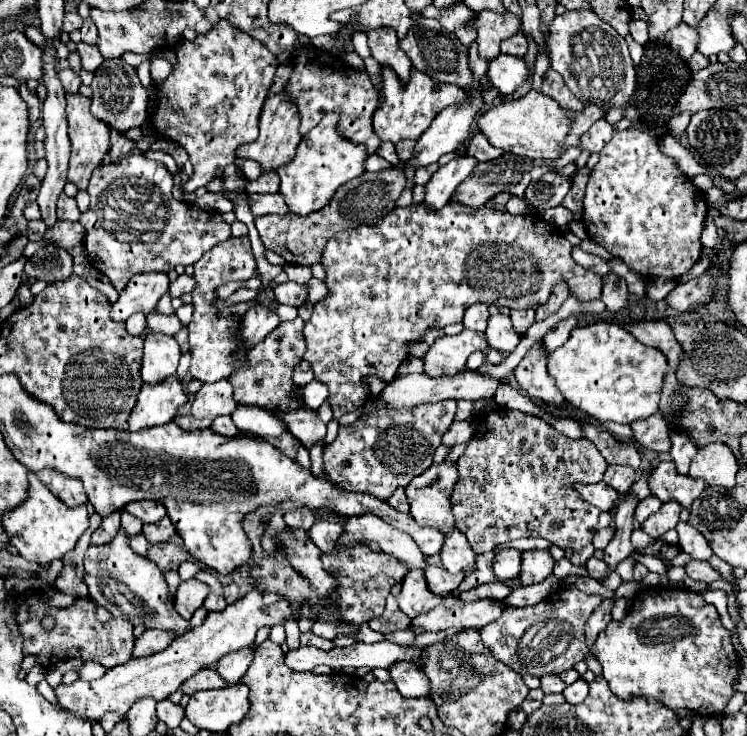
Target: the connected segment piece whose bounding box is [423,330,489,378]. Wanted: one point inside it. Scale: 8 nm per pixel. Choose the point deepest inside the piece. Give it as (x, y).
(448, 355)

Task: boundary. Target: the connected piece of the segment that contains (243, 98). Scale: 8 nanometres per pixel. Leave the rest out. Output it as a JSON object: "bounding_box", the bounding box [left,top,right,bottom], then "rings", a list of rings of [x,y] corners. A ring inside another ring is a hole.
{"bounding_box":[149,20,277,194],"rings":[[[219,20],[211,30],[199,34],[195,40],[179,40],[177,44],[177,62],[173,72],[161,80],[151,82],[157,90],[157,104],[149,110],[151,124],[155,132],[177,142],[189,154],[189,162],[193,164],[193,174],[187,182],[183,182],[183,192],[191,194],[199,186],[207,186],[209,182],[223,176],[225,166],[235,164],[237,148],[241,144],[253,142],[257,138],[257,122],[261,116],[261,108],[269,96],[269,88],[277,70],[277,56],[265,48],[259,40],[251,38],[247,32],[229,24],[229,20]]]}

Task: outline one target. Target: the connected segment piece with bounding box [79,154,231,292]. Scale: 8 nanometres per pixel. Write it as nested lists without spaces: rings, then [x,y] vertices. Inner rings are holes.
[[[141,154],[101,164],[93,170],[87,188],[91,204],[79,222],[87,230],[85,250],[89,264],[105,274],[117,292],[137,272],[169,272],[177,264],[195,264],[207,250],[231,236],[231,228],[219,212],[177,202],[171,188],[173,174],[161,162],[147,160]]]

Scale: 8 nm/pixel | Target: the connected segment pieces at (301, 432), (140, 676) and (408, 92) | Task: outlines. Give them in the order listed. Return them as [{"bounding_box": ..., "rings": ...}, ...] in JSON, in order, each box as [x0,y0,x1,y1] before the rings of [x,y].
[{"bounding_box":[229,316,327,450],"rings":[[[297,316],[295,320],[281,322],[265,340],[261,340],[255,348],[251,348],[249,356],[253,356],[253,360],[257,360],[257,368],[249,368],[249,372],[231,374],[229,382],[233,384],[233,395],[237,404],[263,406],[267,410],[273,410],[285,422],[287,430],[307,450],[311,450],[315,444],[319,444],[325,438],[327,426],[317,418],[317,412],[311,412],[305,408],[303,400],[293,400],[293,396],[289,396],[289,388],[293,388],[291,372],[293,372],[293,366],[299,364],[303,354],[305,354],[303,320]]]},{"bounding_box":[57,588,293,720],"rings":[[[251,588],[243,598],[229,604],[221,612],[209,612],[203,620],[203,626],[191,628],[187,634],[173,640],[169,648],[163,652],[157,652],[153,656],[145,658],[131,658],[127,664],[119,664],[117,668],[107,670],[107,674],[99,680],[75,680],[73,684],[61,684],[57,686],[57,698],[59,704],[75,712],[75,716],[87,716],[91,720],[99,720],[105,712],[113,710],[119,714],[127,714],[127,710],[141,698],[153,698],[153,700],[167,700],[185,680],[189,680],[193,674],[197,674],[203,666],[213,666],[221,656],[229,652],[237,652],[239,648],[245,648],[253,644],[255,634],[263,626],[275,626],[285,624],[287,620],[293,620],[291,604],[287,598]]]},{"bounding_box":[373,66,467,144],"rings":[[[381,66],[379,74],[381,74],[379,92],[383,100],[381,100],[381,106],[373,114],[373,128],[383,142],[387,140],[387,142],[397,144],[399,140],[405,140],[405,138],[419,138],[443,108],[455,102],[461,102],[467,96],[463,88],[457,88],[455,84],[441,84],[439,80],[433,80],[415,68],[407,84],[403,84],[399,76],[393,74],[393,68],[389,66]]]}]

